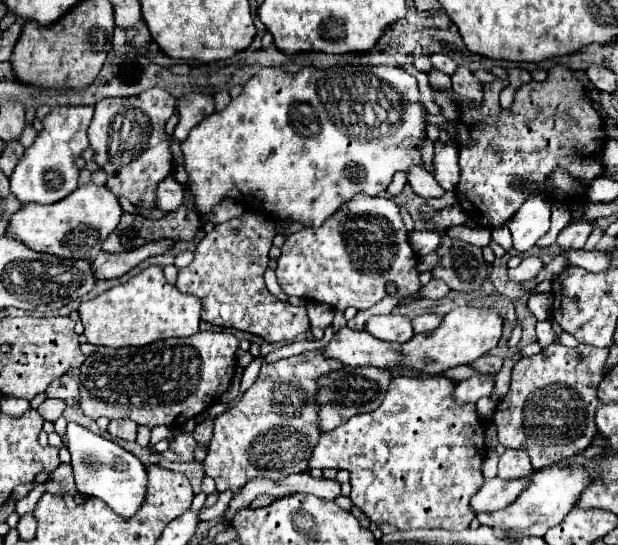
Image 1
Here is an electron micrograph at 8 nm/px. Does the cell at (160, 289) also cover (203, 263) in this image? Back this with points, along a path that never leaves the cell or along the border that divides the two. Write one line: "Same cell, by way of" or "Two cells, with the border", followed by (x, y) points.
Two cells, with the border (175, 285), (178, 291), (181, 291), (182, 293), (191, 293), (192, 295), (198, 297), (198, 299), (202, 302), (203, 311), (201, 312), (201, 320)

